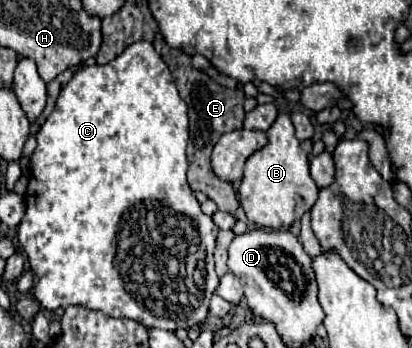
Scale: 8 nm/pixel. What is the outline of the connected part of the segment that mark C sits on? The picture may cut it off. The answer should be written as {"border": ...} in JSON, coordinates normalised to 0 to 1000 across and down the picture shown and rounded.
{"border":[[[325,121],[316,126],[286,167],[262,178],[257,190],[214,190],[199,195],[180,224],[146,259],[131,322],[117,333],[107,362],[87,385],[87,425],[78,437],[78,511],[63,552],[63,621],[44,655],[44,690],[68,736],[78,782],[87,787],[83,856],[112,891],[165,885],[165,879],[204,879],[214,891],[243,891],[272,914],[320,914],[359,943],[393,948],[432,948],[432,943],[471,943],[490,931],[505,908],[505,868],[529,828],[529,793],[519,782],[519,638],[485,603],[481,575],[471,569],[454,523],[456,460],[451,422],[456,414],[456,307],[437,282],[427,241],[413,218],[413,201],[393,161],[374,144],[364,121]]]}

